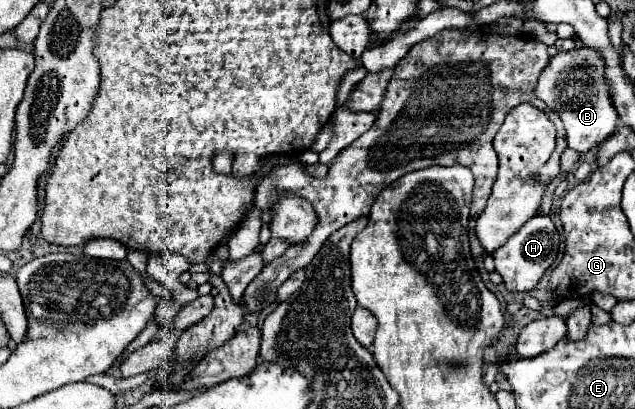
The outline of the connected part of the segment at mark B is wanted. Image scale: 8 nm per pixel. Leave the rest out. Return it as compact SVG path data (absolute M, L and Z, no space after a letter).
M587 45L559 51L551 57L539 75L533 95L561 117L567 131L567 145L577 153L599 147L619 125L619 113L611 99L611 83L605 79L605 59Z

